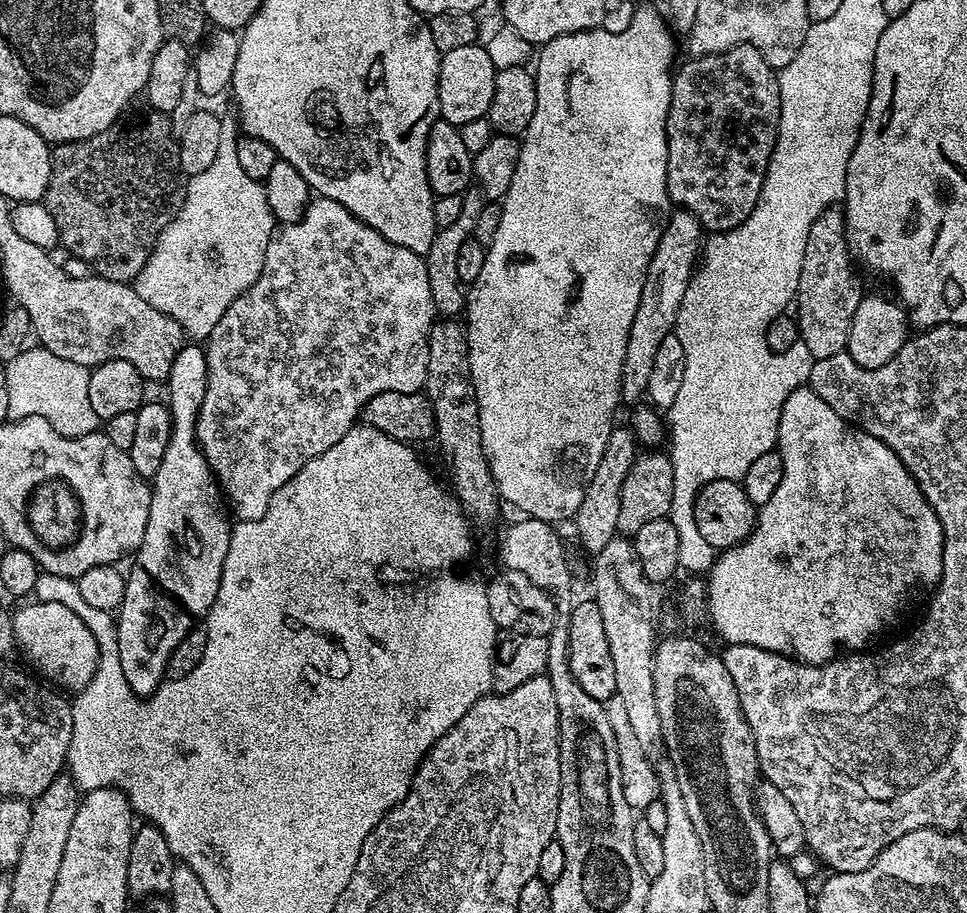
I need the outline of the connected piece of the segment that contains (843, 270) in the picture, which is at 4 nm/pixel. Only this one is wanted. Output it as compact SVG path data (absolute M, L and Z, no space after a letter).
M836 206L828 208L816 219L814 226L810 226L810 238L806 238L806 254L802 258L802 274L798 278L794 301L800 344L812 355L813 361L834 358L834 354L848 347L850 322L854 322L854 310L858 310L862 299L855 267L857 265L844 231L843 211Z

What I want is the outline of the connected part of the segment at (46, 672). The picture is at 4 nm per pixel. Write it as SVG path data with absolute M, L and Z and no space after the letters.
M58 602L28 603L32 604L15 609L12 618L12 634L18 648L36 663L35 671L45 681L53 685L61 684L56 685L61 689L72 688L73 693L83 692L90 678L94 678L98 666L98 642L86 622L82 622L69 607Z

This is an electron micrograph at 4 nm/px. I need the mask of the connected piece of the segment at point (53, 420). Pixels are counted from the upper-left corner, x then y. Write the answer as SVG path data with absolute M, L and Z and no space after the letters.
M29 346L22 354L18 354L18 358L7 361L3 371L6 374L7 406L11 419L41 416L63 436L85 436L97 431L98 421L94 409L90 407L89 369L83 368L78 362L66 362L66 358L58 358L45 348Z

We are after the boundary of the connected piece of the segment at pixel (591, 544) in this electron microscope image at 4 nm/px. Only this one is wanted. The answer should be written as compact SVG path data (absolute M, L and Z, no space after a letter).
M613 427L606 450L602 454L602 462L598 462L598 470L594 470L594 478L590 478L584 491L582 506L578 506L574 517L576 532L580 535L580 544L589 554L600 552L611 539L618 536L616 523L622 482L626 482L626 474L630 474L632 463L637 455L638 441L631 427Z

